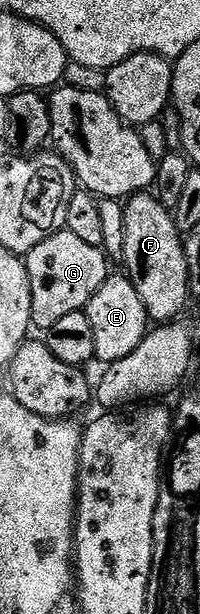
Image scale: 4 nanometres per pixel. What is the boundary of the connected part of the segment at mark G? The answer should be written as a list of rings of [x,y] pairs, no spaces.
[[[63,229],[51,235],[43,244],[35,244],[31,252],[24,255],[27,276],[31,284],[31,316],[33,317],[33,326],[41,329],[41,332],[47,332],[63,320],[63,316],[71,316],[71,312],[82,312],[88,306],[91,296],[99,292],[99,288],[109,279],[111,273],[110,259],[107,257],[104,249],[99,246],[86,244],[80,236],[75,236],[75,232]]]

